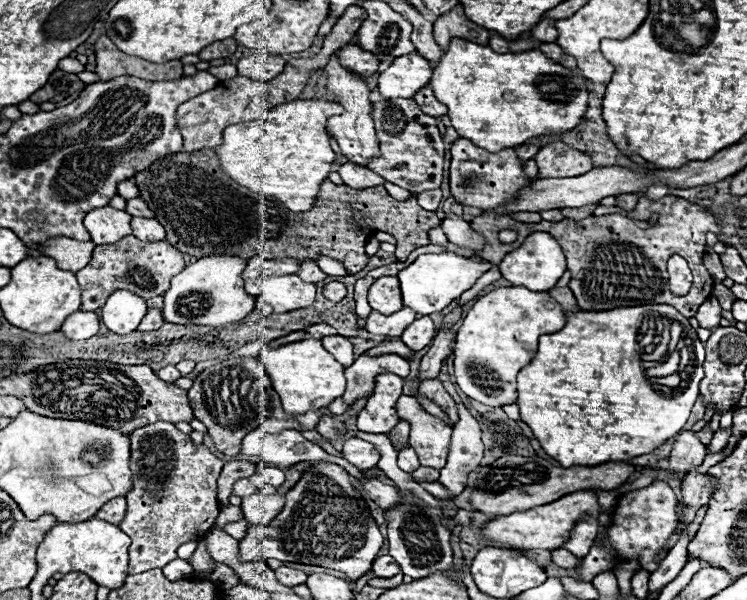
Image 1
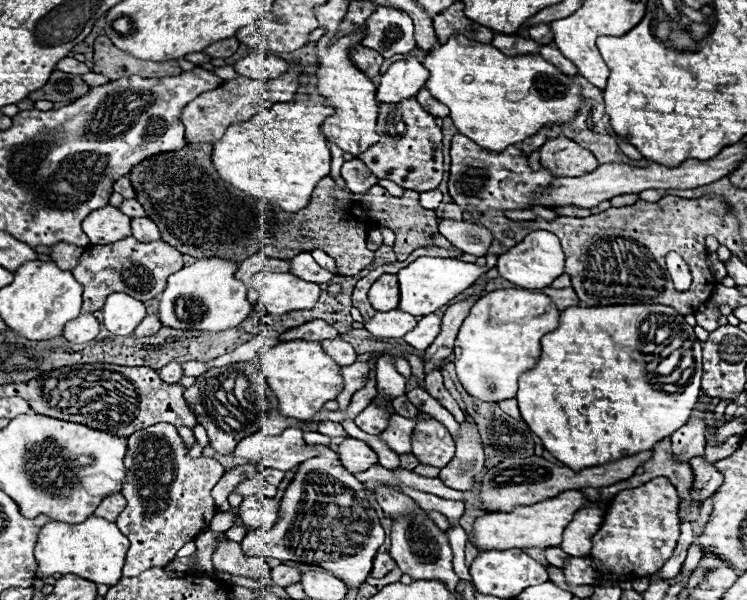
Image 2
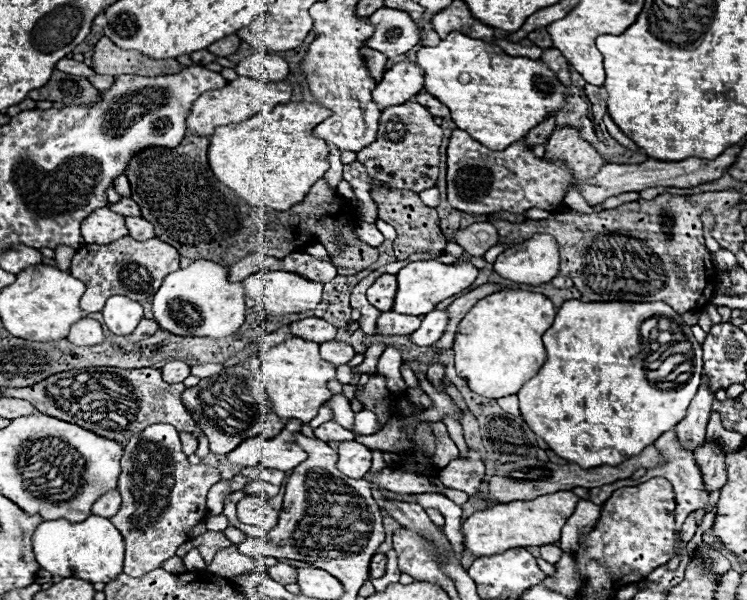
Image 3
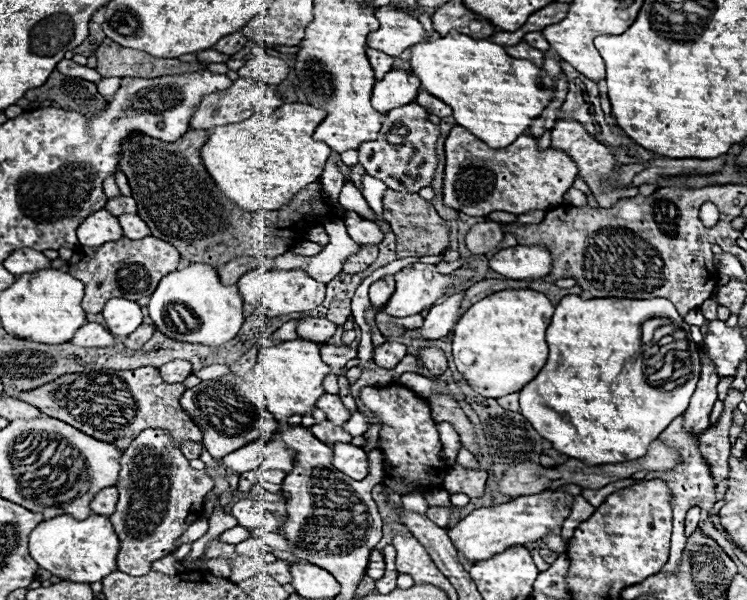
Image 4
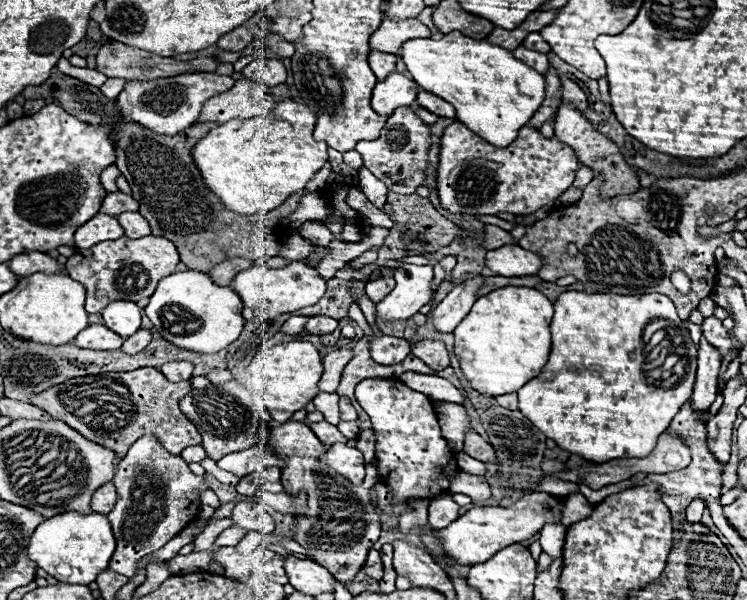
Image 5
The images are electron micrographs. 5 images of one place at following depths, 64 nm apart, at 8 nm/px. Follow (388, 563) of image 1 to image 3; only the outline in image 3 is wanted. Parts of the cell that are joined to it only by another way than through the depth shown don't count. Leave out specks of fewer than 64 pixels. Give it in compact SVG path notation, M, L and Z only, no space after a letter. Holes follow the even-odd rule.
M374 554L370 562L370 578L382 578L386 572L386 556L384 554Z

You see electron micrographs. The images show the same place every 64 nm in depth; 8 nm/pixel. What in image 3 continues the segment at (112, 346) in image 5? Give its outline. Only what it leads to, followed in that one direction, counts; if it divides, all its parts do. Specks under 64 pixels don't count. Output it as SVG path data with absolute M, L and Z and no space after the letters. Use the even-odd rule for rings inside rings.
M82 318L80 322L72 326L68 340L76 346L96 346L104 342L104 332L102 332L100 322L92 318Z

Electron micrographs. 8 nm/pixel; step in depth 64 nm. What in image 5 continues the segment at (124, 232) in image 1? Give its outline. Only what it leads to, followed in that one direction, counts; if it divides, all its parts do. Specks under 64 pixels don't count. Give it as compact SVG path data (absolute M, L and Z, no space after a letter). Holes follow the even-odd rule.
M98 212L94 218L90 218L86 224L82 224L76 230L74 240L76 240L76 248L92 248L98 242L116 240L122 234L124 234L124 230L114 216Z

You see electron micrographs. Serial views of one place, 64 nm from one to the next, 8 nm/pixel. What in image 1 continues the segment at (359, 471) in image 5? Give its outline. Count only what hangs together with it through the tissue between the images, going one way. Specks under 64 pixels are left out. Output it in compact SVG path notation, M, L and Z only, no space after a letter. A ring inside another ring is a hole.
M350 438L344 442L344 448L342 448L342 456L354 464L358 470L368 470L368 468L374 468L380 460L380 454L378 450L366 442L366 440L360 440L360 438Z

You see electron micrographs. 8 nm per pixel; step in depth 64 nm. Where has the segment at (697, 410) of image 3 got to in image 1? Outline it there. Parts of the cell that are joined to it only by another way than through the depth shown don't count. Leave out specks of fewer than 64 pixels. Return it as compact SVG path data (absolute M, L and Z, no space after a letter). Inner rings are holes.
M694 430L678 432L678 436L674 436L674 446L668 458L668 466L672 472L670 476L680 480L680 476L690 472L692 466L702 464L704 456L706 456L706 446L700 442Z

